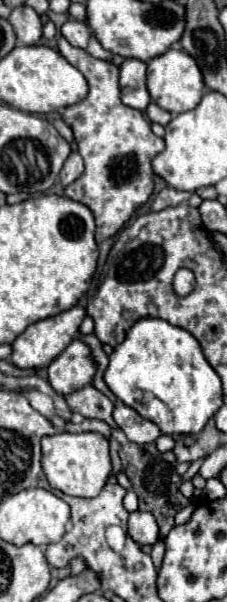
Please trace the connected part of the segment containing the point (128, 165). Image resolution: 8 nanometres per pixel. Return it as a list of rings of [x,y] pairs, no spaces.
[[[65,37],[57,39],[57,47],[59,53],[75,65],[89,83],[87,97],[75,105],[69,105],[61,113],[61,119],[73,129],[77,151],[85,161],[85,173],[65,189],[65,195],[93,211],[97,223],[95,241],[101,243],[113,237],[151,197],[151,159],[165,149],[165,141],[153,135],[149,121],[141,115],[141,111],[121,103],[117,65],[91,57],[85,49],[73,47]]]

